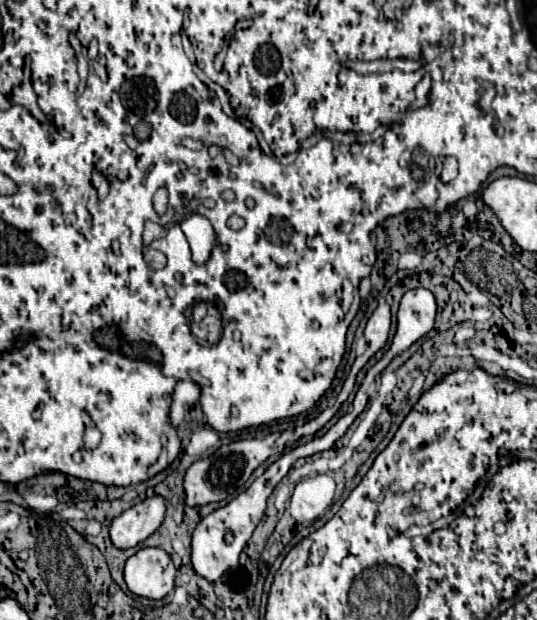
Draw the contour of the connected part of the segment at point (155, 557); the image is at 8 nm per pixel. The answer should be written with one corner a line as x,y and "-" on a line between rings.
140,548
126,560
124,578
134,594
160,600
174,590
176,568
162,548

